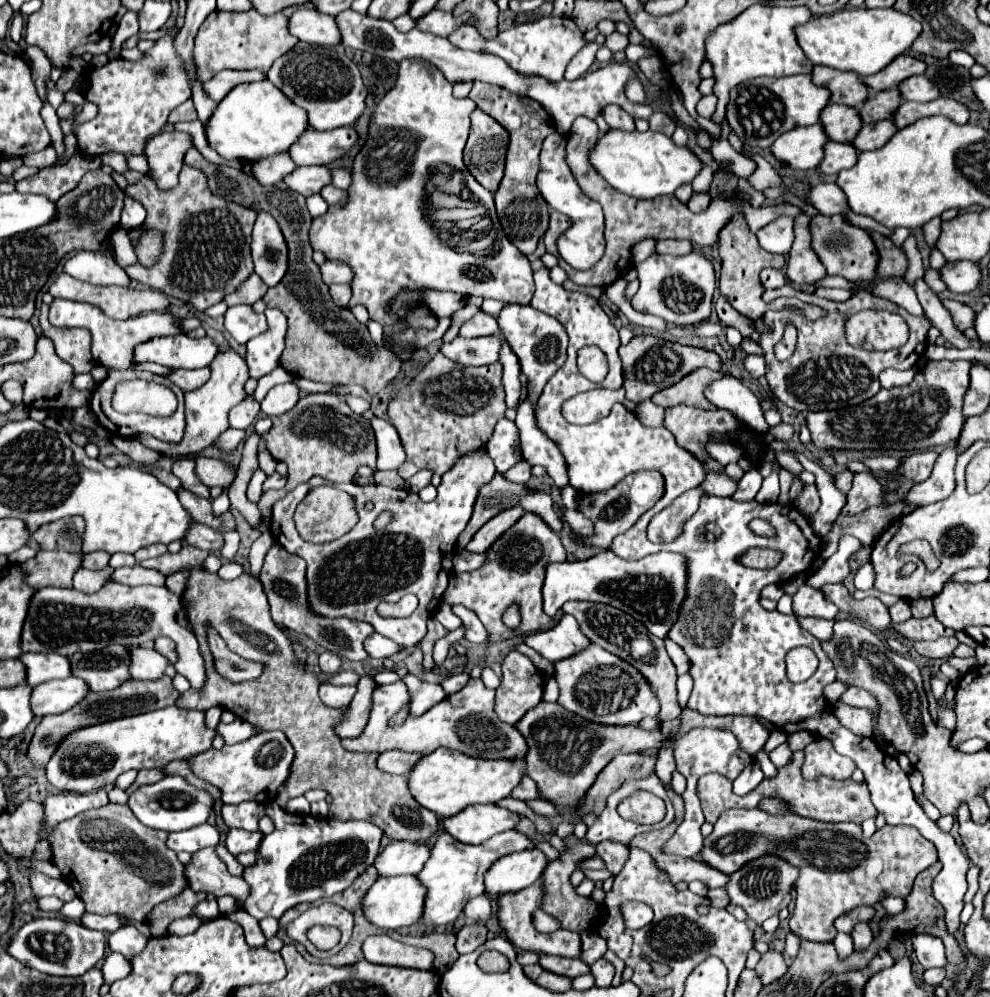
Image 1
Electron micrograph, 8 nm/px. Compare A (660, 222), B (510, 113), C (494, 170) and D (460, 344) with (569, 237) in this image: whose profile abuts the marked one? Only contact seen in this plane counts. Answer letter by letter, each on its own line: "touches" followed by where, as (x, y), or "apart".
A: touches (569, 225)
B: touches (538, 172)
C: apart
D: apart

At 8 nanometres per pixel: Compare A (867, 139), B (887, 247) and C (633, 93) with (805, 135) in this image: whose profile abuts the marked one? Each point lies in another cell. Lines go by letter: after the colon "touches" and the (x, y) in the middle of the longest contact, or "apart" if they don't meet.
A: apart
B: apart
C: apart

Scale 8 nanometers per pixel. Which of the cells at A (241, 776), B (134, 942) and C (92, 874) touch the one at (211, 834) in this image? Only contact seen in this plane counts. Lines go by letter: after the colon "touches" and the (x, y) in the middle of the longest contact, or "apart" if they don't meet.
A: apart
B: apart
C: touches (166, 844)

